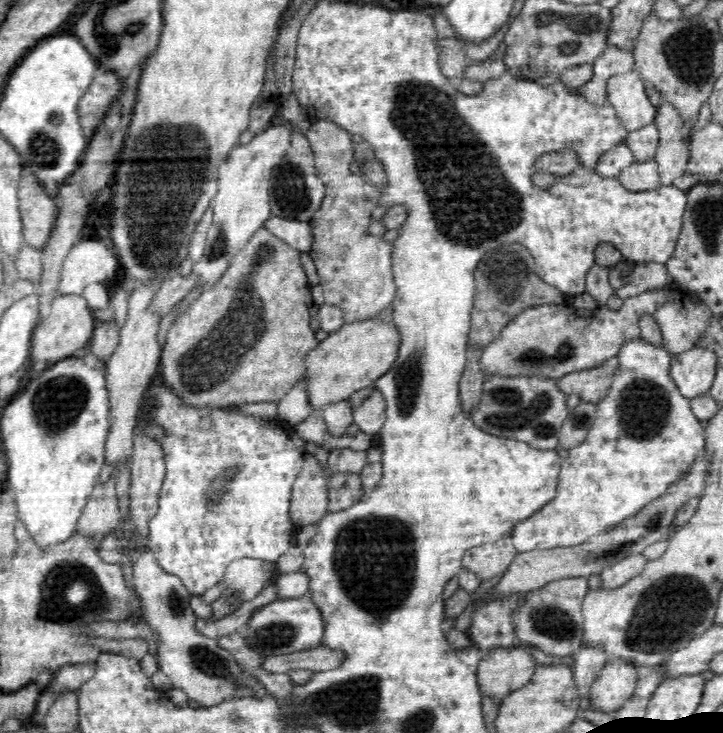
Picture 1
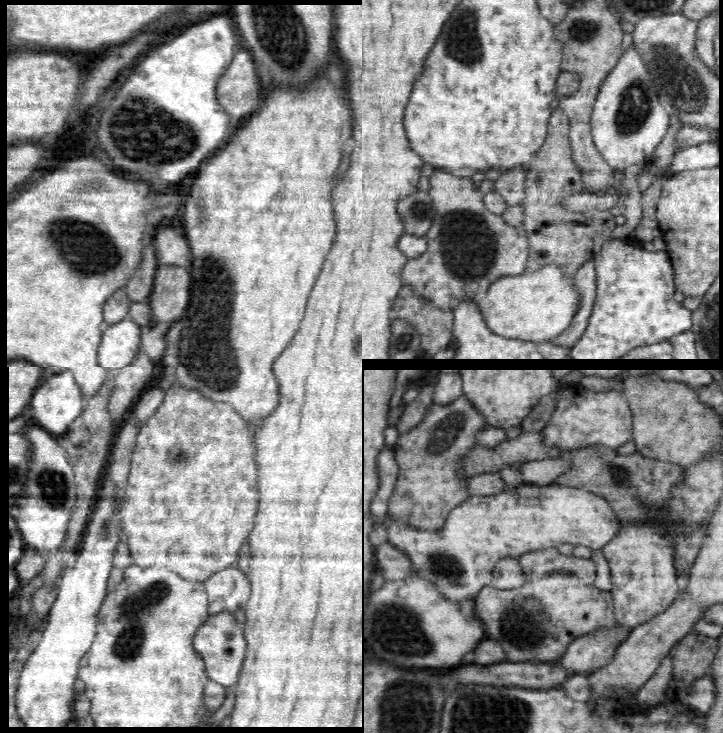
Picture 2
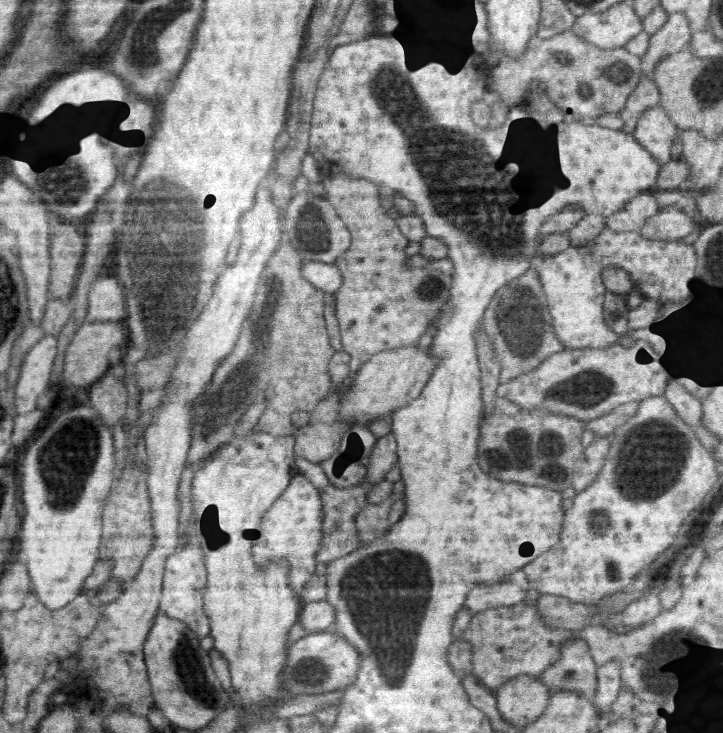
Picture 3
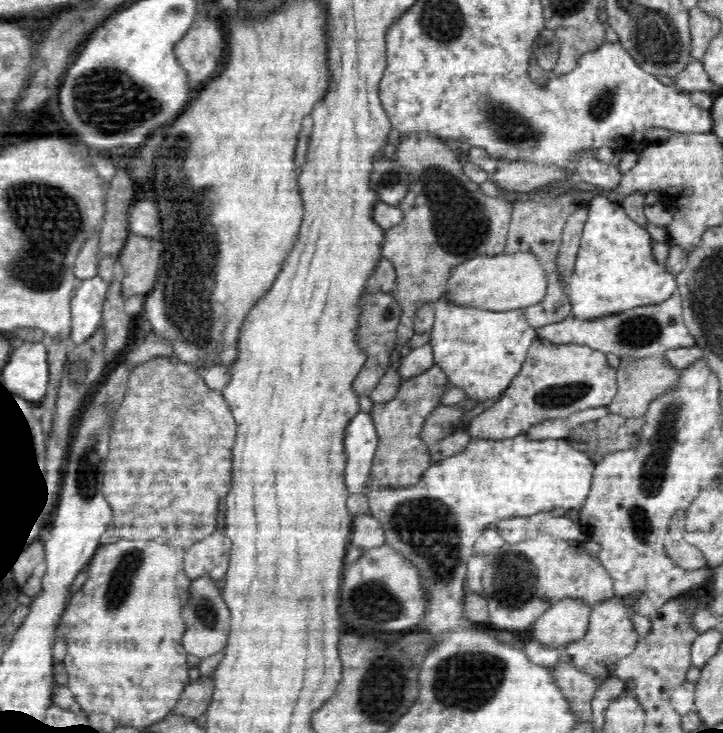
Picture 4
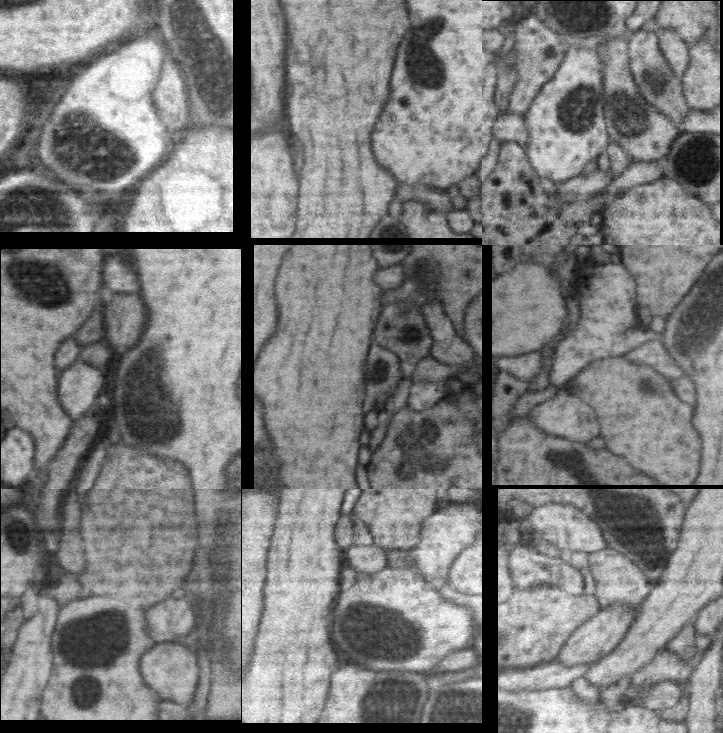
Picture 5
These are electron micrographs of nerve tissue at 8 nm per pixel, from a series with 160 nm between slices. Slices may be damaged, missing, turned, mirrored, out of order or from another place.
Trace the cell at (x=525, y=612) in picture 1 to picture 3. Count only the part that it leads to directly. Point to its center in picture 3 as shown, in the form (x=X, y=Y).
(x=577, y=671)

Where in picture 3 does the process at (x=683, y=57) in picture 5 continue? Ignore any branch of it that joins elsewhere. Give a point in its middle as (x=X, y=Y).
(x=647, y=96)

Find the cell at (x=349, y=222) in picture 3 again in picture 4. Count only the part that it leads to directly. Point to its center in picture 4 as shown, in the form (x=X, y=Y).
(x=447, y=221)

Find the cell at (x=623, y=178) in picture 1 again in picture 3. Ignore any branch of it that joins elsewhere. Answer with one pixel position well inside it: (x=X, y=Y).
(x=670, y=224)

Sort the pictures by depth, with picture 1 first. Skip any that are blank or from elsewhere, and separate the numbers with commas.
1, 3, 4, 2, 5

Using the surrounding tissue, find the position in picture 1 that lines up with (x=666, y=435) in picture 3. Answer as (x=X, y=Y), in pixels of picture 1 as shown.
(x=655, y=387)

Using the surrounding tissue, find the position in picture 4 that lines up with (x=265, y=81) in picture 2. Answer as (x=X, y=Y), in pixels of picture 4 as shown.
(x=238, y=43)

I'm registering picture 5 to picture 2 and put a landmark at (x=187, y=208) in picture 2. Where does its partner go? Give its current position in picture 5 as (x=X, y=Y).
(x=117, y=225)

